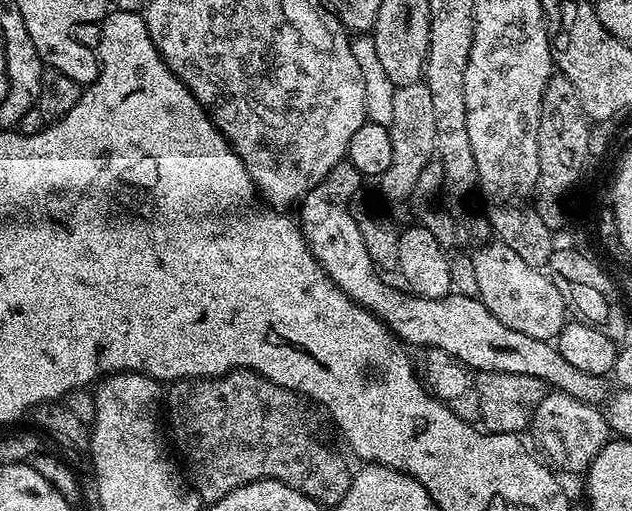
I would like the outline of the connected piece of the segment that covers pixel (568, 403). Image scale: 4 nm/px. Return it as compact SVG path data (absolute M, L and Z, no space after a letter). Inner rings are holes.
M559 392L545 393L532 417L531 434L536 441L535 449L546 459L547 465L553 471L565 470L568 474L587 471L594 456L610 441L608 422L600 406L591 406Z

